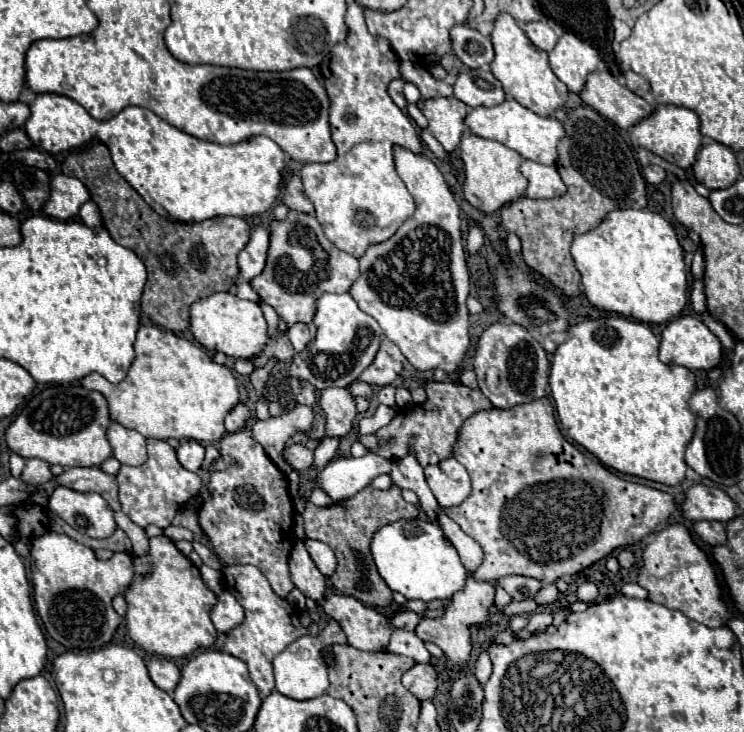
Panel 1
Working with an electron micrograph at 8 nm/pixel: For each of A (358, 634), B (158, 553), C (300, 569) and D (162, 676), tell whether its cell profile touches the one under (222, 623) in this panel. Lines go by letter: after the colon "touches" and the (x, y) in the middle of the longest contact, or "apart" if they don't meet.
A: apart
B: touches (210, 615)
C: apart
D: apart

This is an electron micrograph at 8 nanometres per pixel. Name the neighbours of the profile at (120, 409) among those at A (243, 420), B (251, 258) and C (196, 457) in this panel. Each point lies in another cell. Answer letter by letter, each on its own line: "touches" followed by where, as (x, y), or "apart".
A: touches (227, 414)
B: apart
C: touches (194, 439)

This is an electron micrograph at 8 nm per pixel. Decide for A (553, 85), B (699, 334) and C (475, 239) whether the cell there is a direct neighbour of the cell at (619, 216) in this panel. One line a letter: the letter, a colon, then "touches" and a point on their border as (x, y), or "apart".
A: apart
B: touches (672, 318)
C: apart

